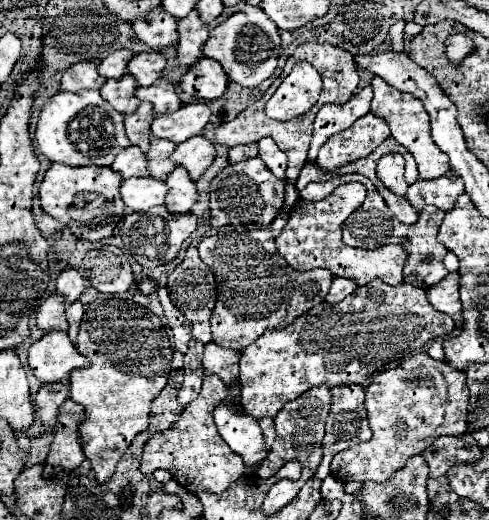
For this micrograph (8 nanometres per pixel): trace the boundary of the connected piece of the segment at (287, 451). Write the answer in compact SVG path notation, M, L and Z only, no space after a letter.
M313 387L305 391L301 397L289 401L275 417L275 429L277 429L277 439L273 447L269 449L267 457L257 469L257 475L267 479L273 477L287 461L299 461L303 465L301 473L301 483L305 483L309 477L315 475L319 463L321 463L321 441L325 435L325 419L329 413L331 405L331 391L325 387Z

